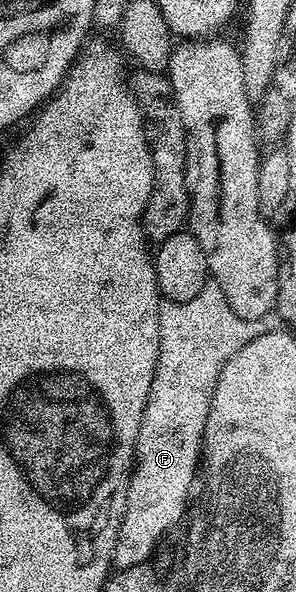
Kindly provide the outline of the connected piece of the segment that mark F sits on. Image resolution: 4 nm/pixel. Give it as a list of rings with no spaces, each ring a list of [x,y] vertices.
[[[208,279],[207,284],[201,286],[201,291],[194,298],[189,298],[189,302],[163,300],[160,303],[159,357],[153,374],[153,386],[149,390],[147,405],[143,411],[139,441],[135,444],[135,463],[131,473],[131,484],[127,488],[127,505],[115,547],[113,564],[116,569],[148,563],[163,535],[179,519],[182,521],[188,511],[187,499],[191,496],[191,483],[195,480],[195,471],[200,471],[201,468],[203,435],[211,396],[215,393],[219,371],[236,349],[234,343],[221,344],[221,340],[223,334],[232,332],[234,324],[237,324],[237,317],[233,314],[229,302],[225,302],[221,286],[217,286],[213,279]]]

